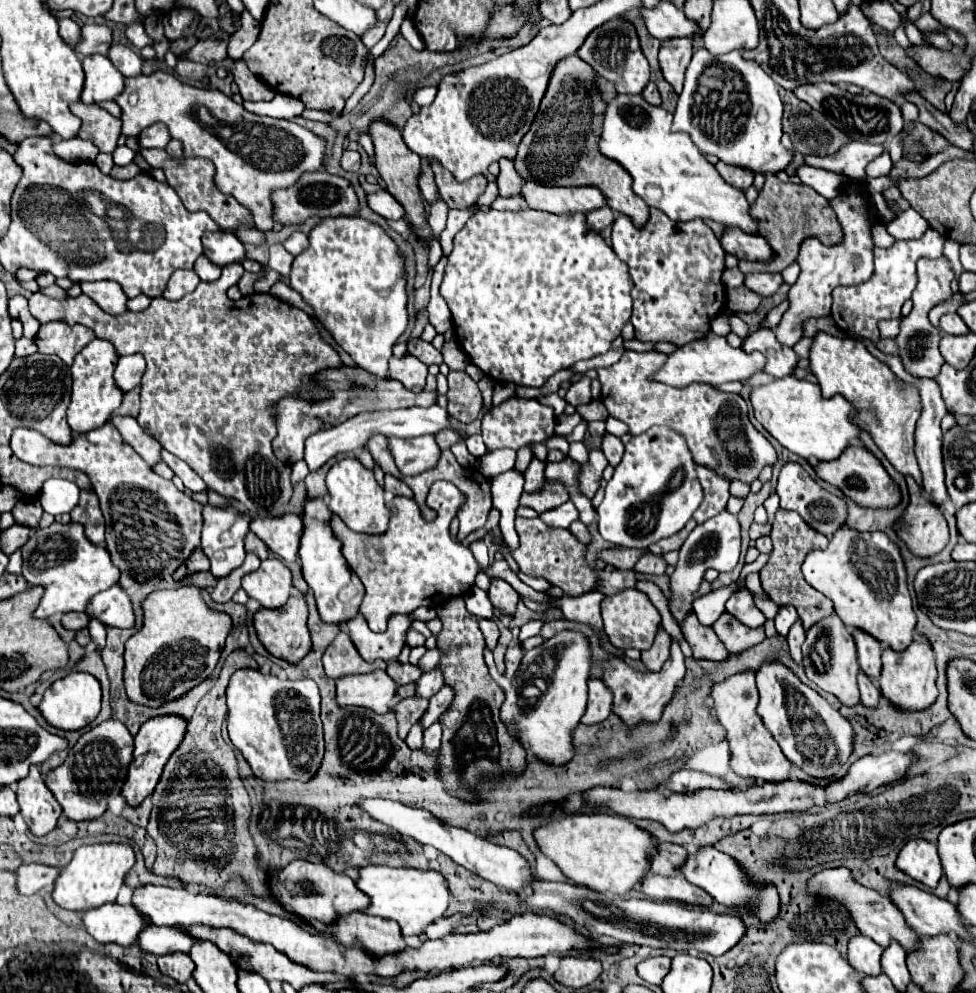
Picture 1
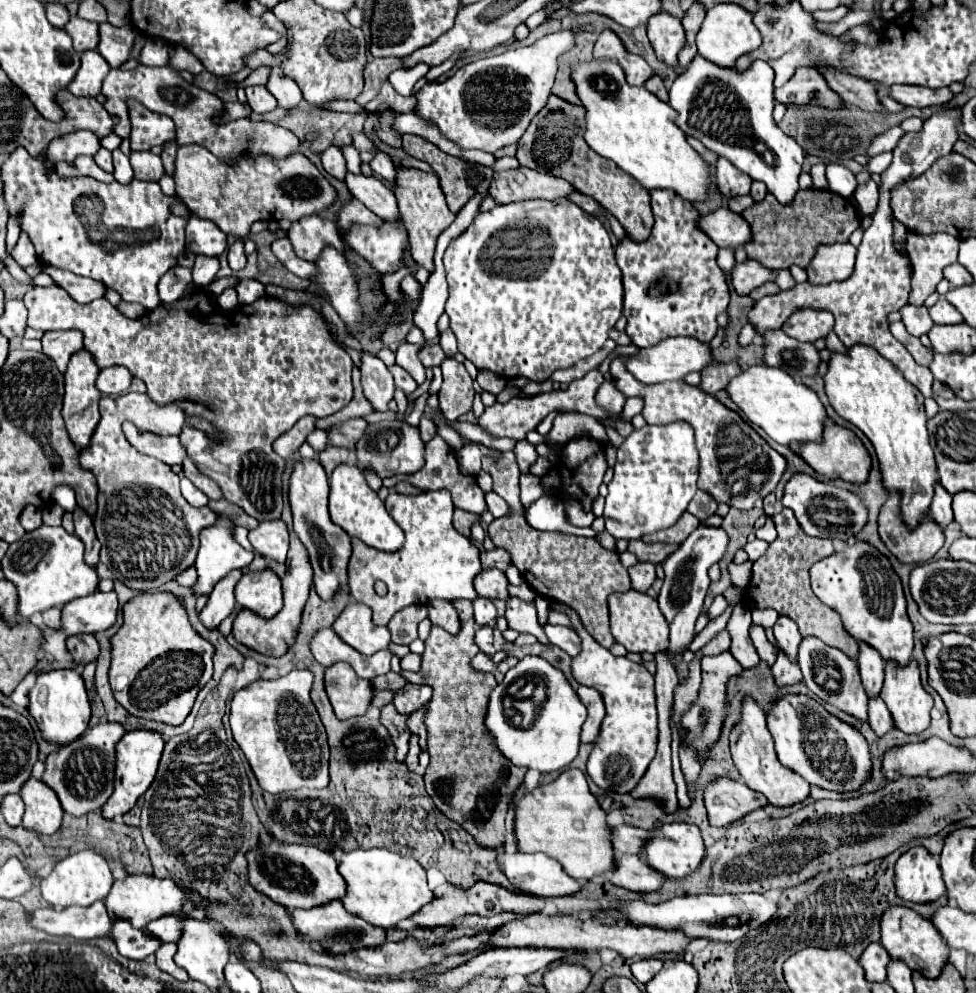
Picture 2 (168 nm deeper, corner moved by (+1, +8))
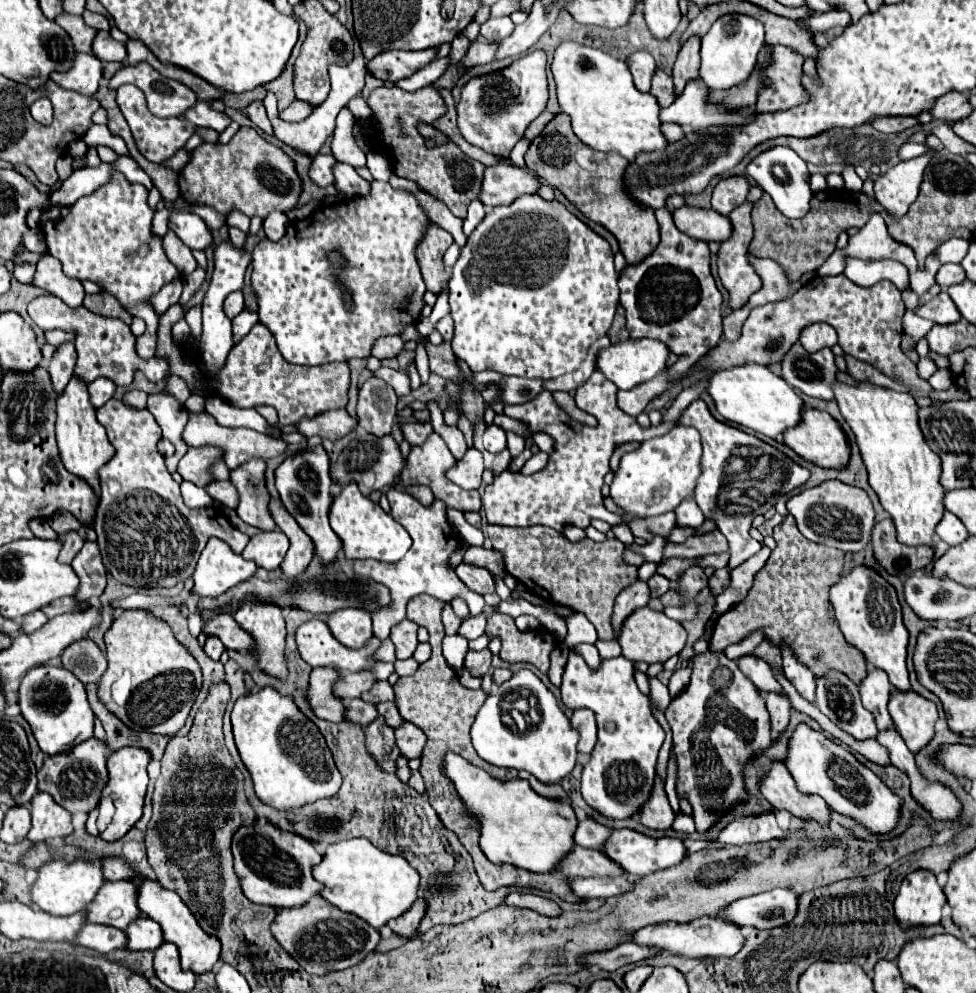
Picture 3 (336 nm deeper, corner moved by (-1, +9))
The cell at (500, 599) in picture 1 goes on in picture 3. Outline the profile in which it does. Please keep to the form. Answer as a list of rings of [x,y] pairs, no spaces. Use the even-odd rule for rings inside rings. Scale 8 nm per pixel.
[[[459,564],[455,568],[455,574],[459,576],[459,580],[463,580],[463,584],[467,584],[467,588],[471,588],[473,592],[479,594],[491,594],[495,592],[495,582],[491,578],[491,574],[487,572],[487,568],[479,568],[473,564]]]

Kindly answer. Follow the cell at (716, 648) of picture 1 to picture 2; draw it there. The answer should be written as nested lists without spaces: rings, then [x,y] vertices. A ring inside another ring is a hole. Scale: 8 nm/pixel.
[[[725,651],[725,653],[719,653],[717,657],[701,657],[701,671],[703,671],[703,683],[701,683],[701,689],[699,689],[699,699],[697,703],[681,717],[681,723],[685,725],[685,729],[689,729],[689,737],[685,739],[687,743],[693,741],[695,749],[697,749],[697,759],[699,763],[705,761],[705,755],[701,753],[703,749],[707,749],[709,745],[713,745],[719,737],[719,731],[721,731],[721,723],[723,723],[723,717],[725,717],[725,683],[731,675],[739,675],[743,669],[741,665],[735,661],[735,657]]]

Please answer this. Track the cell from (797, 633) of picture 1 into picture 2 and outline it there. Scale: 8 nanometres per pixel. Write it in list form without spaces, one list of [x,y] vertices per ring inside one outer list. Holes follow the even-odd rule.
[[[779,649],[779,655],[777,655],[777,661],[773,663],[771,669],[773,669],[773,677],[775,677],[775,681],[777,681],[779,687],[793,685],[793,683],[801,681],[799,663],[785,659],[785,653],[781,653],[781,649]]]

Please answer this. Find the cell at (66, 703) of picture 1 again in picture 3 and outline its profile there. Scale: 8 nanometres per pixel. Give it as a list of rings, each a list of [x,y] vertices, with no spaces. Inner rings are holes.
[[[45,664],[31,668],[19,684],[19,708],[45,754],[53,756],[59,752],[69,752],[75,744],[81,744],[93,736],[95,714],[87,702],[85,686],[63,666]]]

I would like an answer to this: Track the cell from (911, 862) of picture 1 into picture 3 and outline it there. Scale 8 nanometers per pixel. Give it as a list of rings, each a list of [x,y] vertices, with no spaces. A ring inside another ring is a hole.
[[[917,870],[909,874],[893,902],[895,918],[909,926],[935,926],[941,922],[941,910],[945,906],[945,894],[937,884],[937,878],[929,870]]]

